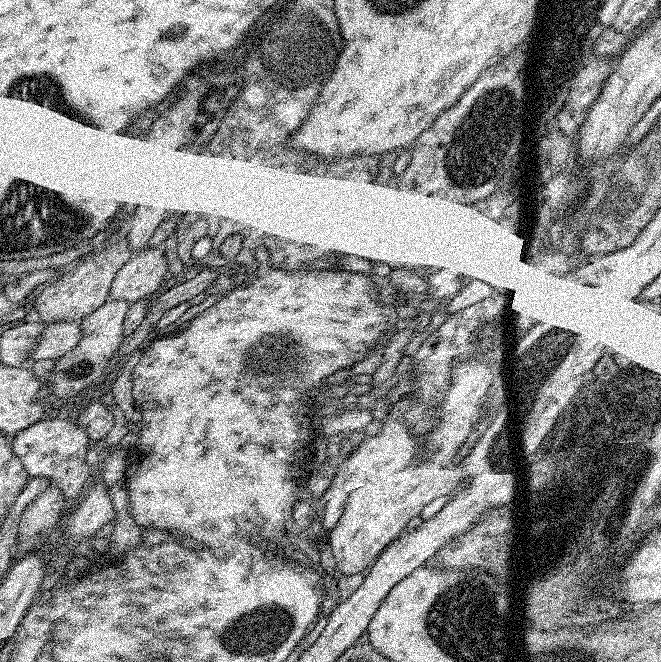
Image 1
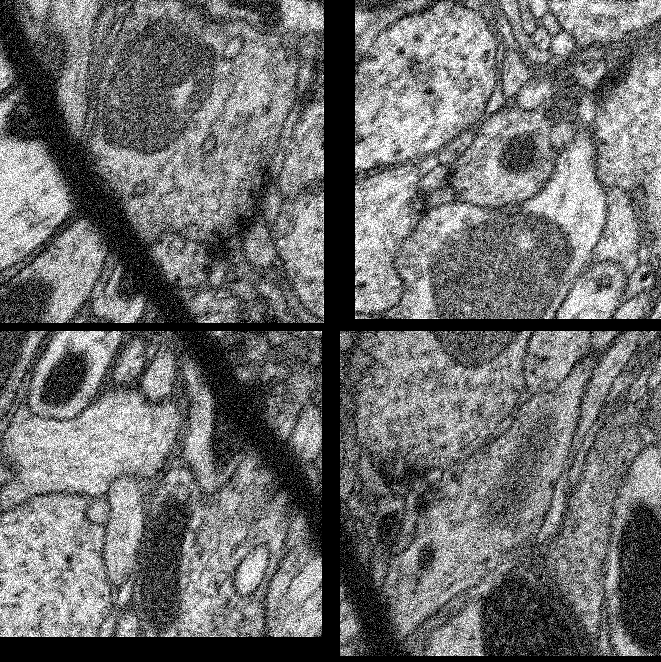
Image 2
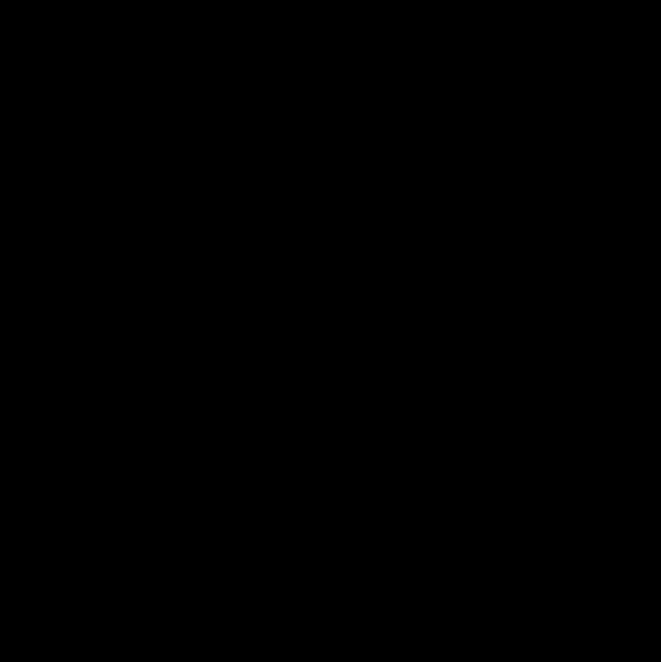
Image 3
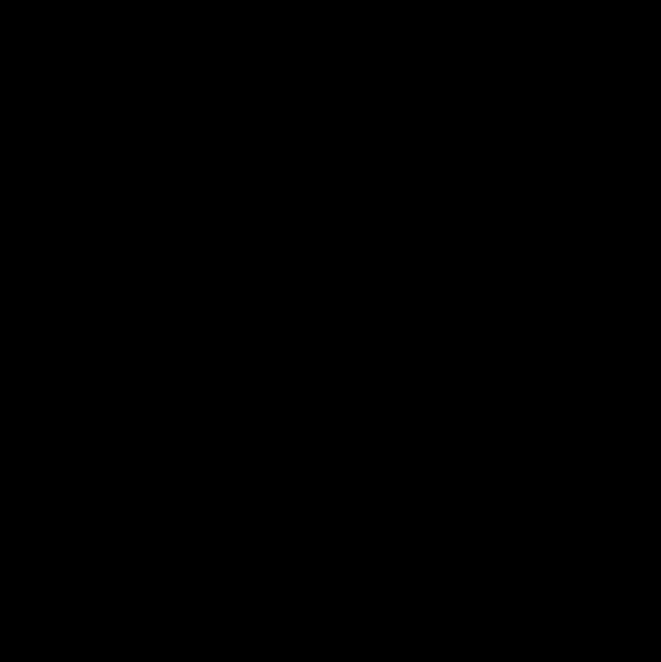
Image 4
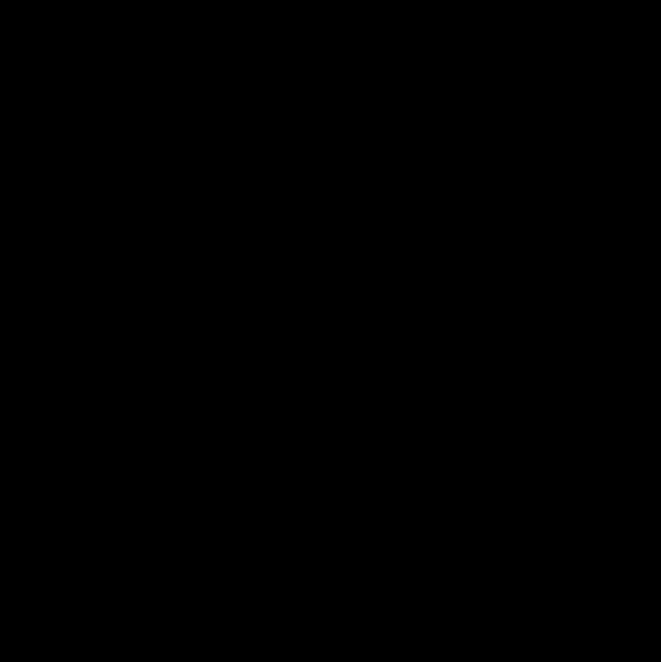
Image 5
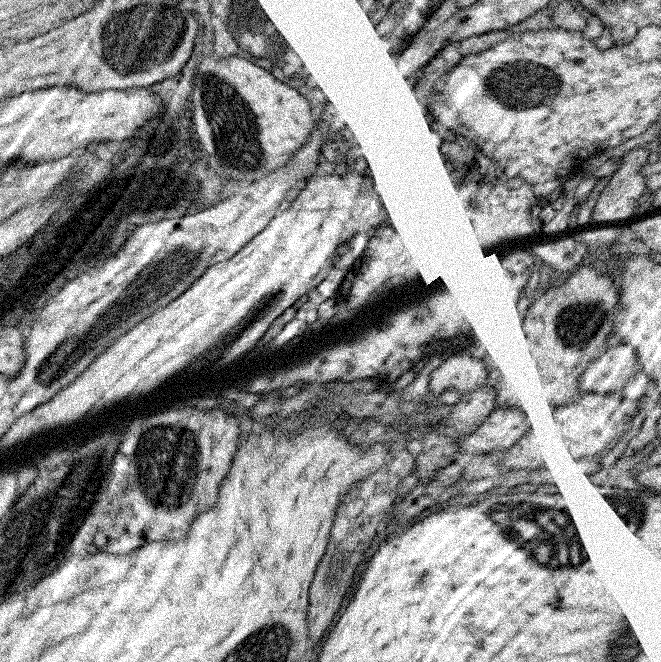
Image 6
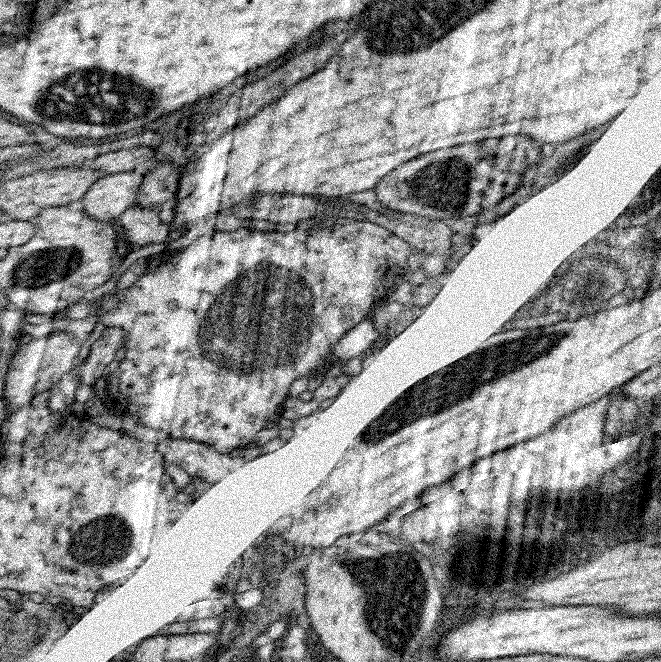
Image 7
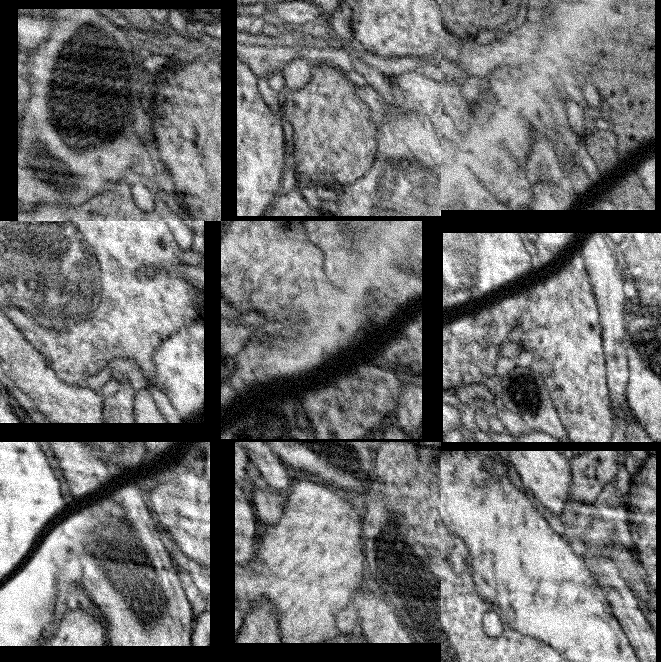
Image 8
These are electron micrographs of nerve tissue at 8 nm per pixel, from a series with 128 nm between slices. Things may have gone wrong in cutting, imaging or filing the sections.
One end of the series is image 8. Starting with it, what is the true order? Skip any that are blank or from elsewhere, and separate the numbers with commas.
8, 2, 1, 6, 7

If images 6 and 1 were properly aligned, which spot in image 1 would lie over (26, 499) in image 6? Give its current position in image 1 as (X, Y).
(570, 72)

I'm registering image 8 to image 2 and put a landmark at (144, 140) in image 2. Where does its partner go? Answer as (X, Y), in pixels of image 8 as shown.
(81, 315)

